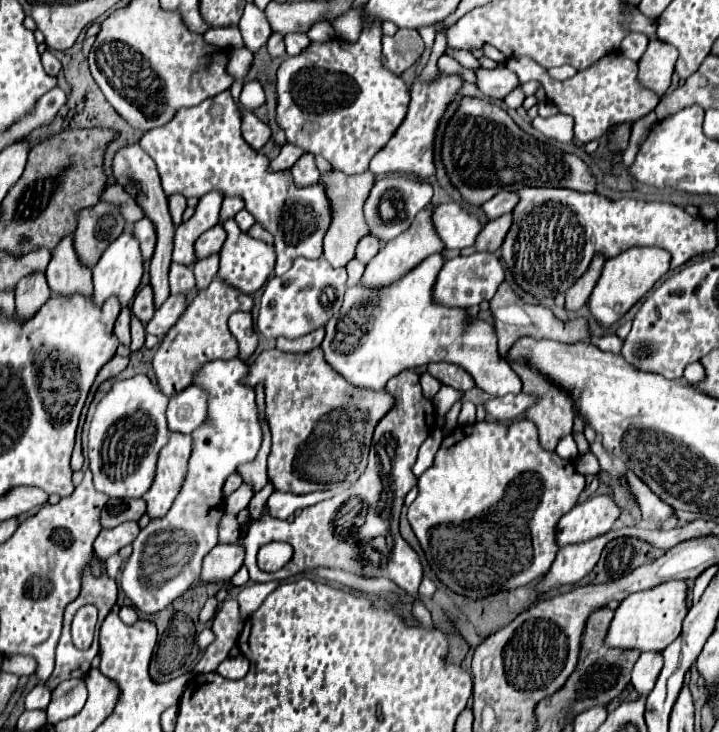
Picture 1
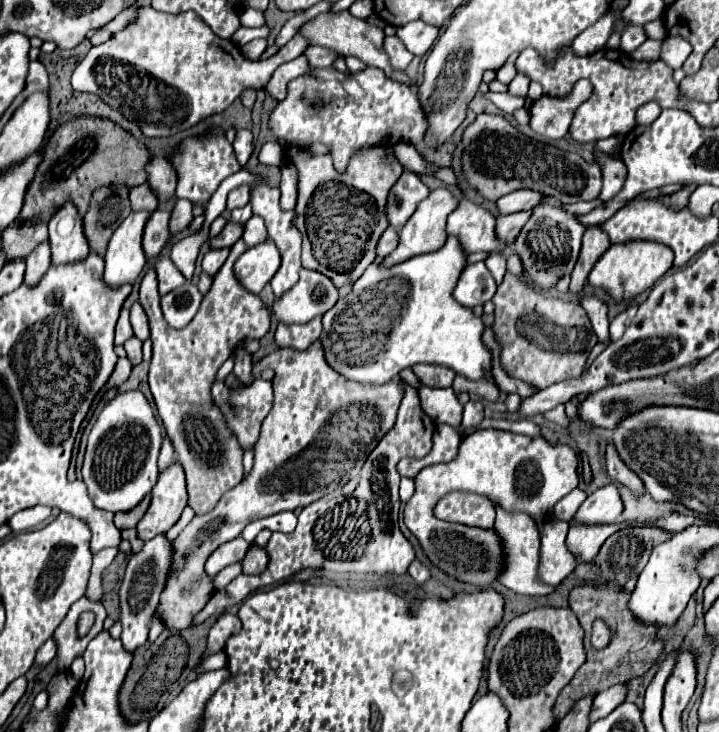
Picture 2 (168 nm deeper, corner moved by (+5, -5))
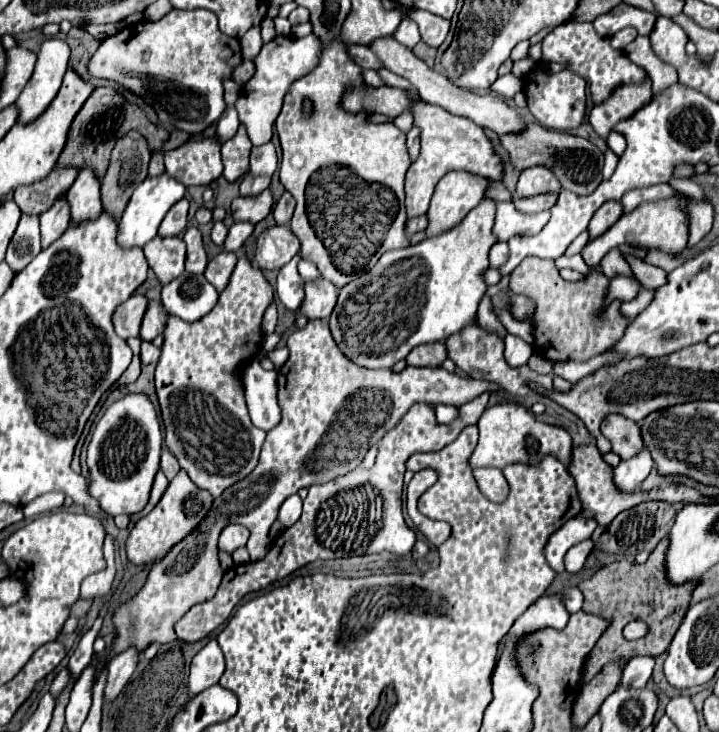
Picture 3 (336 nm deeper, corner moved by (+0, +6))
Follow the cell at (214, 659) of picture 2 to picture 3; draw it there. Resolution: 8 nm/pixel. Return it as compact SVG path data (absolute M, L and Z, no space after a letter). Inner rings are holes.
M215 639L207 641L207 645L193 657L191 673L189 673L189 697L215 685L223 675L225 661L223 653Z

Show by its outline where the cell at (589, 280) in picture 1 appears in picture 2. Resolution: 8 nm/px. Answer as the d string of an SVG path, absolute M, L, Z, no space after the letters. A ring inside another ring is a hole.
M598 226L598 230L586 230L582 236L582 250L578 256L578 262L572 270L572 282L570 282L570 292L578 294L582 292L582 286L588 280L588 274L592 270L592 266L596 264L596 260L606 252L606 248L610 246L610 238L608 234Z

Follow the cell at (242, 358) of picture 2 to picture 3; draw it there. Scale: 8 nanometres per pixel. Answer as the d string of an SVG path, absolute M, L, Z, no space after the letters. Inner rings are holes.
M253 361L243 371L243 387L253 425L263 431L273 429L281 419L281 409L277 405L277 373L265 371Z

